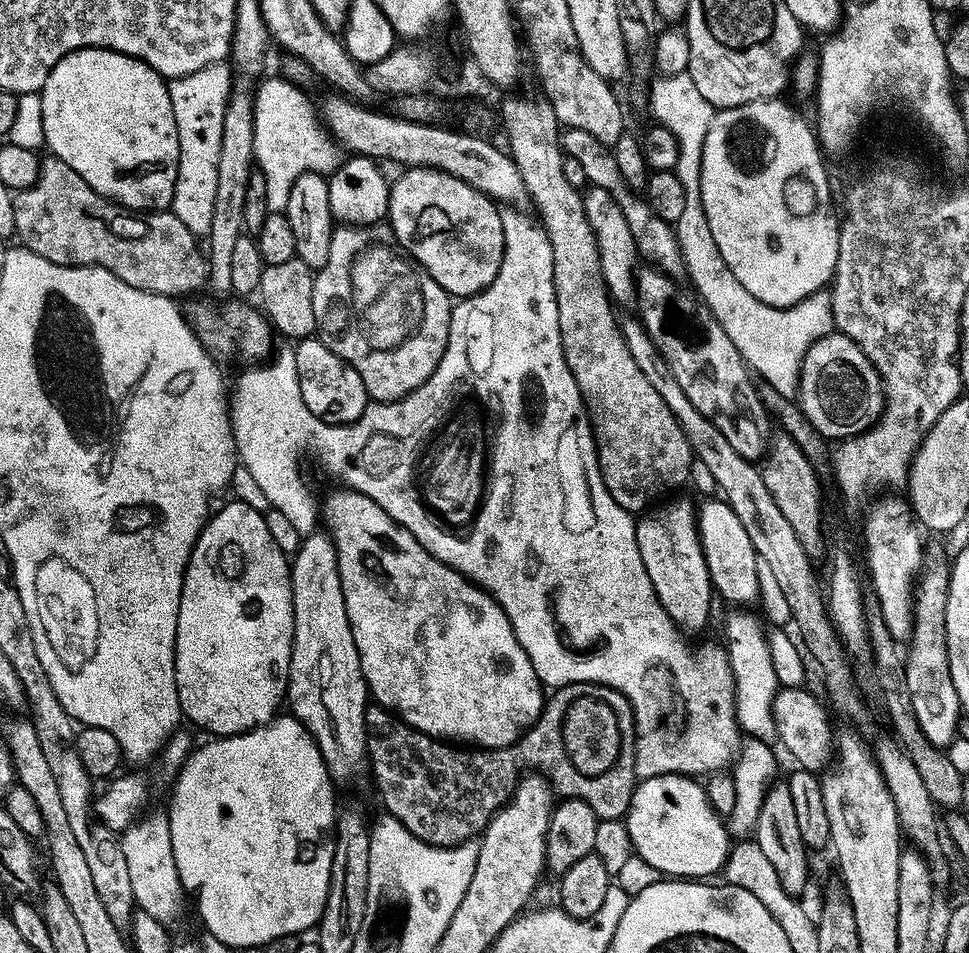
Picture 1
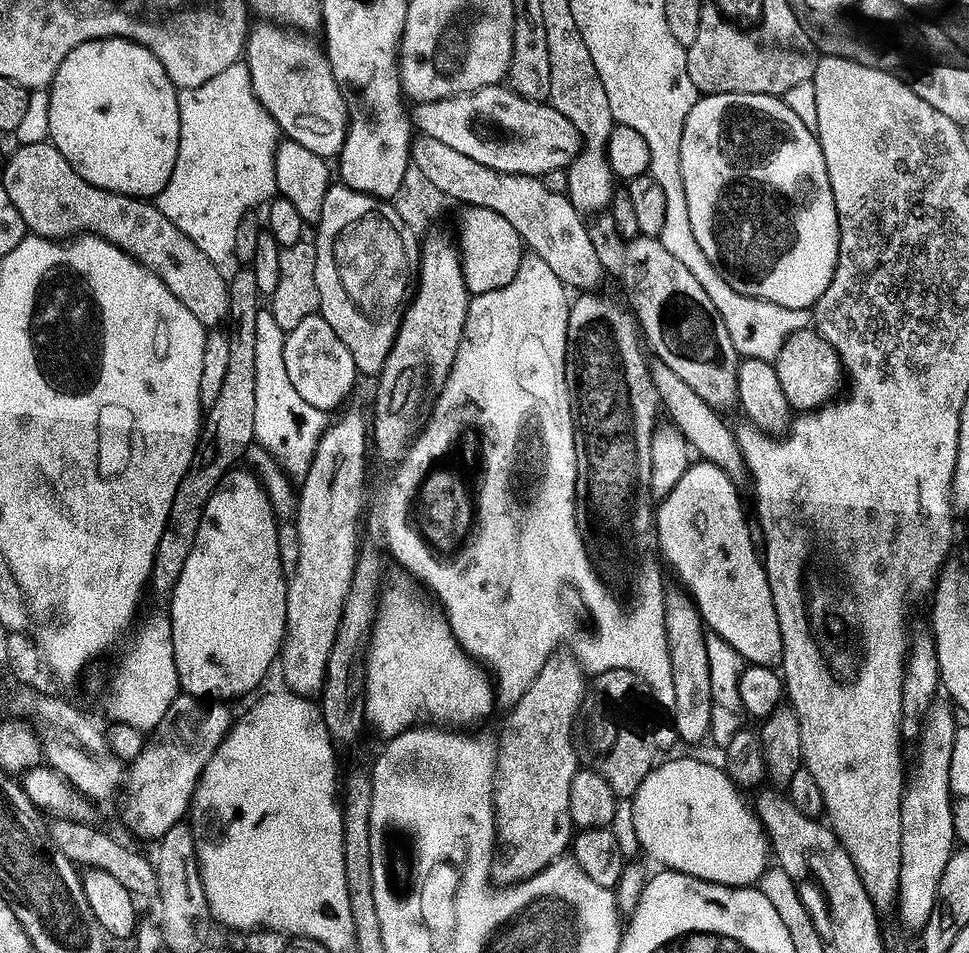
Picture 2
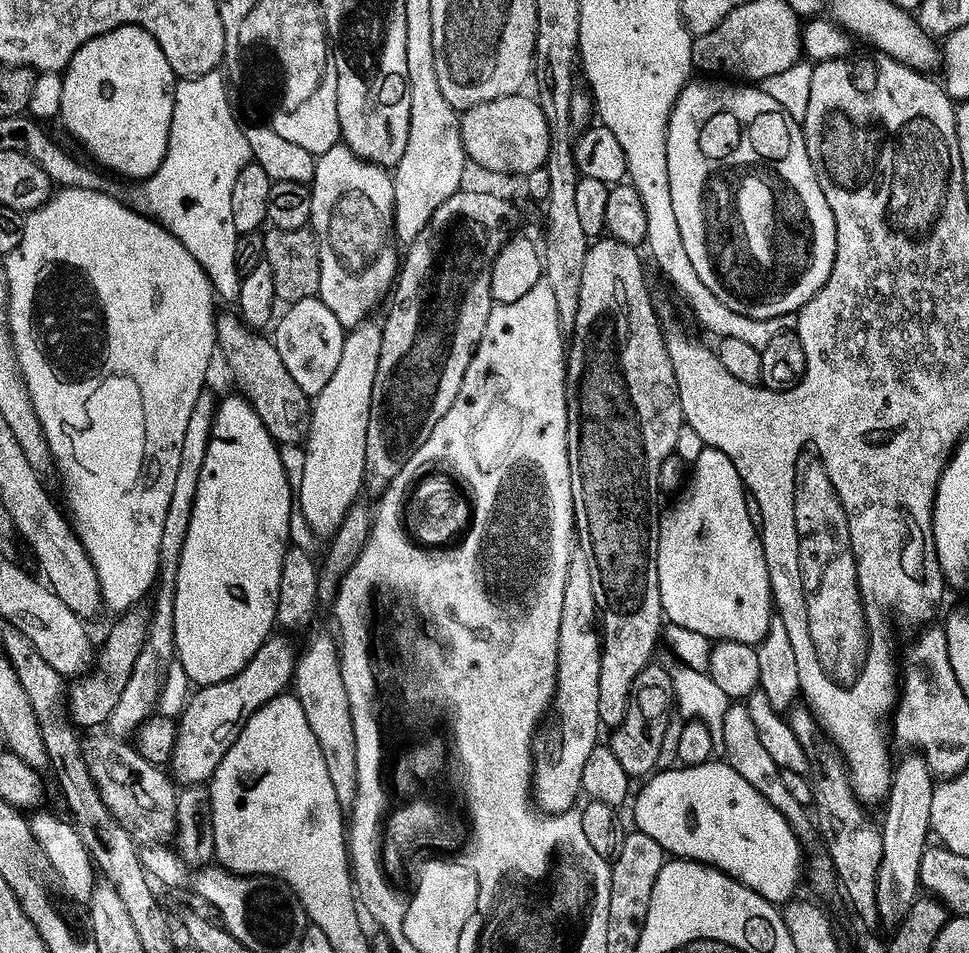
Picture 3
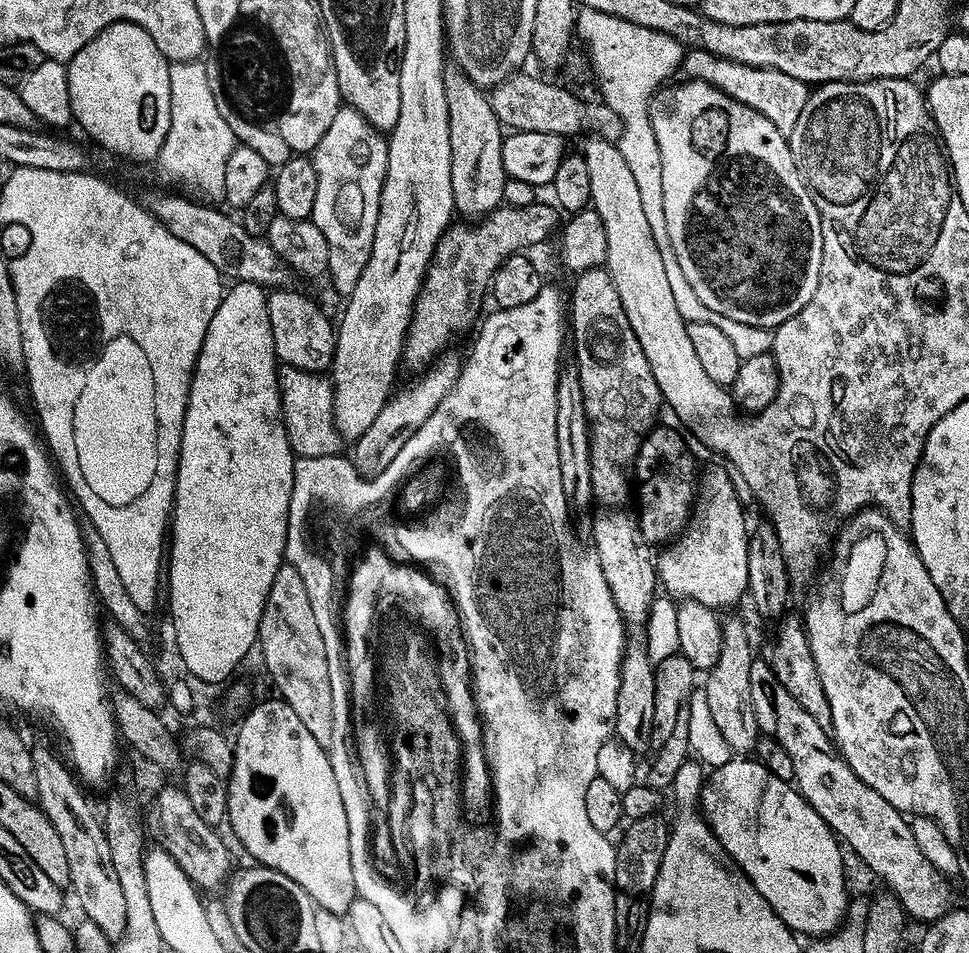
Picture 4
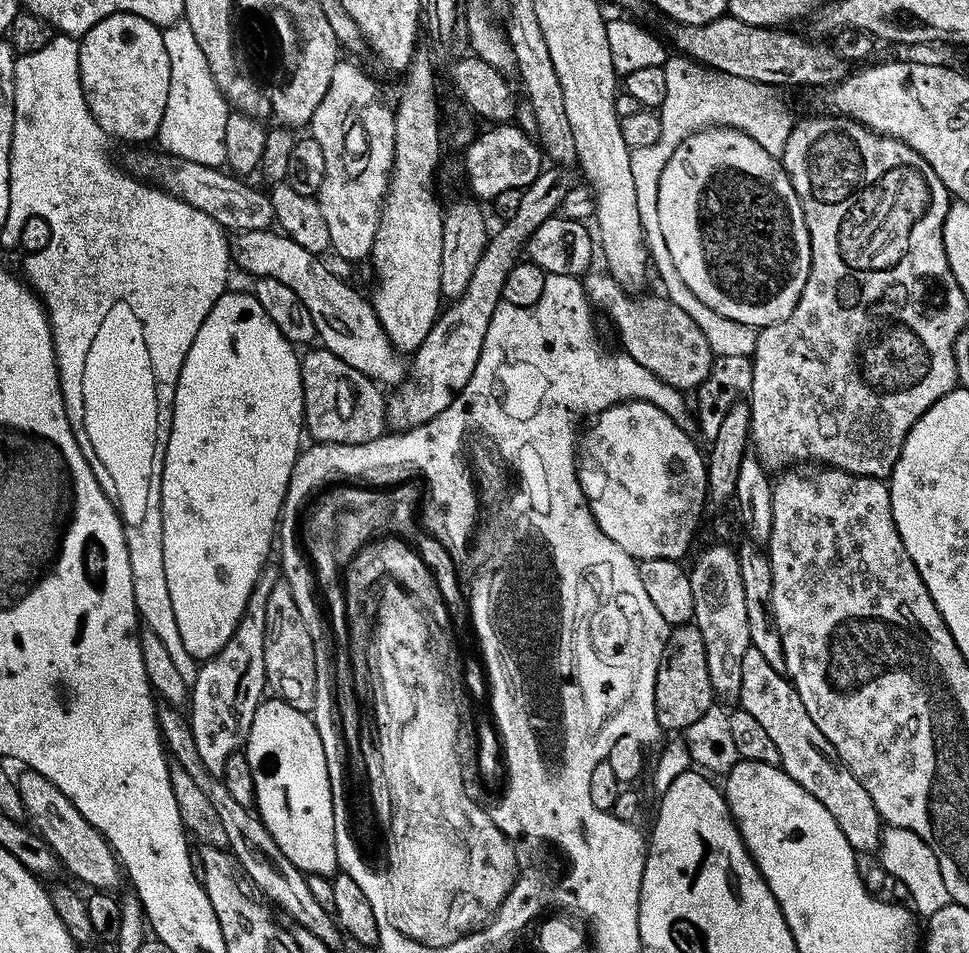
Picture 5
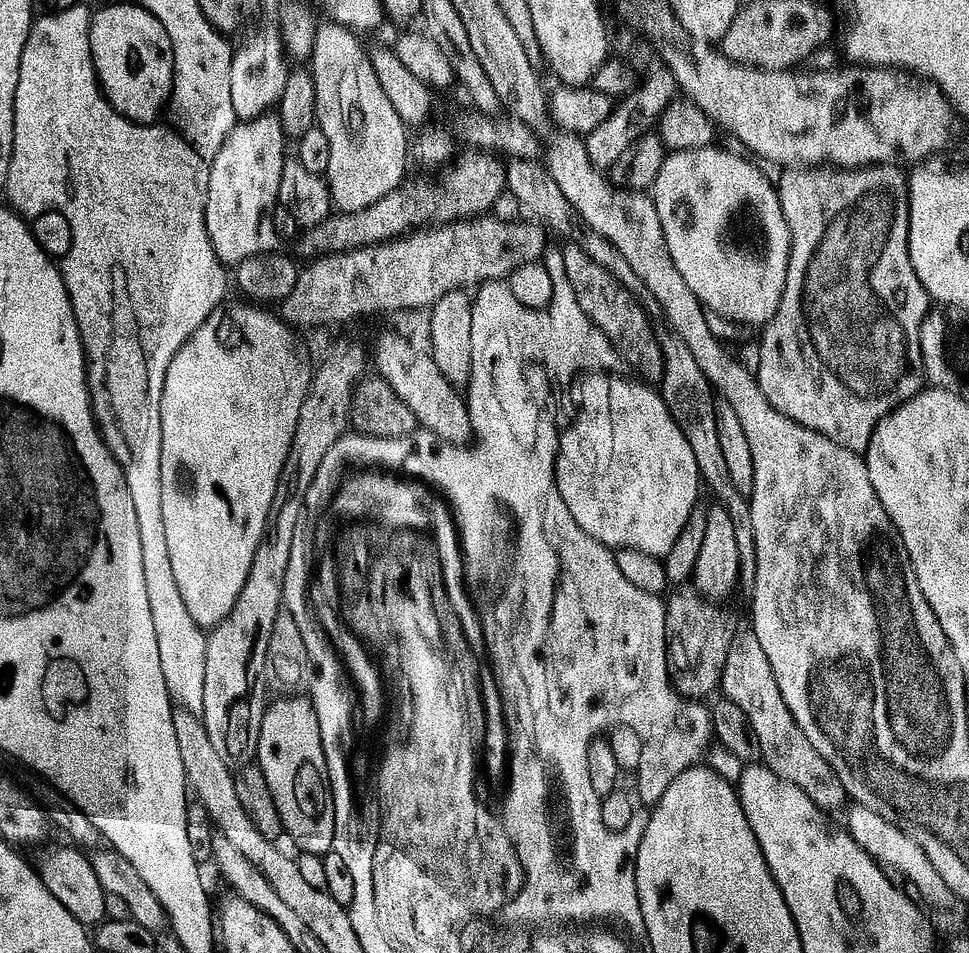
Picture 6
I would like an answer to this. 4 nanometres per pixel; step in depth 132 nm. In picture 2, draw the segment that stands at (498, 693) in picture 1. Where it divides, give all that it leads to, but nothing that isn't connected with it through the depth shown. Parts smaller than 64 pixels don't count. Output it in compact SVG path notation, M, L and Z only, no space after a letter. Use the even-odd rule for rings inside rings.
M392 584L379 594L372 637L368 640L368 661L364 679L364 715L384 738L397 736L417 722L435 722L440 726L464 726L484 720L498 704L491 675L456 640L443 611L425 604L408 584Z

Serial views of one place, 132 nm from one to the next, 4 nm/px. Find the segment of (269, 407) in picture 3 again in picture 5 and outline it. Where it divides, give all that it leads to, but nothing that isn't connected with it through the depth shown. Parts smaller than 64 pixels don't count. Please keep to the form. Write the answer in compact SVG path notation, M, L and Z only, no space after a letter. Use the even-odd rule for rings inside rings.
M316 346L316 347L313 347L311 350L308 350L308 351L312 351L312 350L313 350L313 352L308 352L306 354L303 353L303 355L300 356L300 373L302 374L302 382L304 383L304 428L306 429L307 435L308 435L308 432L309 432L309 434L313 436L311 439L313 441L315 441L315 443L322 444L322 445L325 445L325 446L331 446L331 445L334 445L334 444L366 443L366 442L370 442L372 439L378 439L379 436L385 435L386 429L389 427L388 418L387 418L387 399L386 399L385 393L383 393L383 394L380 393L380 392L383 392L382 388L381 388L381 385L377 384L376 381L374 381L374 380L369 380L367 376L363 376L363 374L361 374L358 370L354 370L350 366L346 366L346 362L342 362L342 358L338 358L334 354L330 354L327 350L327 348L325 348L323 346Z

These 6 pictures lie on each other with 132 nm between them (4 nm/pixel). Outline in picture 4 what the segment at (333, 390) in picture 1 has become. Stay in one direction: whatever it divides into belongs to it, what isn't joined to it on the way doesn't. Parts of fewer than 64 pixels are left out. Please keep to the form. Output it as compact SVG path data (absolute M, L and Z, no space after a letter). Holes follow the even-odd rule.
M272 290L267 293L270 330L274 334L276 359L289 368L301 368L307 372L323 373L331 369L332 355L336 349L337 329L328 316L308 296L300 292Z

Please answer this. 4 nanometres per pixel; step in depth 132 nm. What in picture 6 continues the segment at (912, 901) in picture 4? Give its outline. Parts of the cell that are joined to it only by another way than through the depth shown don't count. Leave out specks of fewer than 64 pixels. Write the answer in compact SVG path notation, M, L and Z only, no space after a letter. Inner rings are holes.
M737 631L733 635L726 650L726 666L722 666L719 691L734 702L734 706L742 709L746 718L750 718L750 726L754 726L754 734L758 734L758 746L765 768L798 786L798 790L802 790L802 794L806 794L806 798L810 798L810 802L817 804L825 814L833 814L840 807L845 807L849 797L842 782L838 782L838 774L834 774L830 762L826 762L826 758L822 758L814 746L810 746L810 738L802 734L802 726L794 722L794 714L790 714L790 706L786 706L782 700L782 690L778 690L778 682L774 682L770 658L766 658L766 650L762 650L752 631Z

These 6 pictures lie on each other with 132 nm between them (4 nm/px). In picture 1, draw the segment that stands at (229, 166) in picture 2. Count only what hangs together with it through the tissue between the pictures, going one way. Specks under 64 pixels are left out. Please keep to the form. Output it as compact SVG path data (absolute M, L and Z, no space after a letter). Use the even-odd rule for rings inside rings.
M227 63L212 64L194 74L167 81L174 122L178 122L179 162L171 211L198 238L207 237L218 185L218 165L222 146L223 116L232 93L233 69ZM277 76L262 81L254 92L256 133L253 136L253 150L259 175L266 182L269 209L284 212L296 179L307 172L335 172L342 163L342 148L324 127L317 105L308 101L308 96L304 93L307 91L291 84L287 78Z

